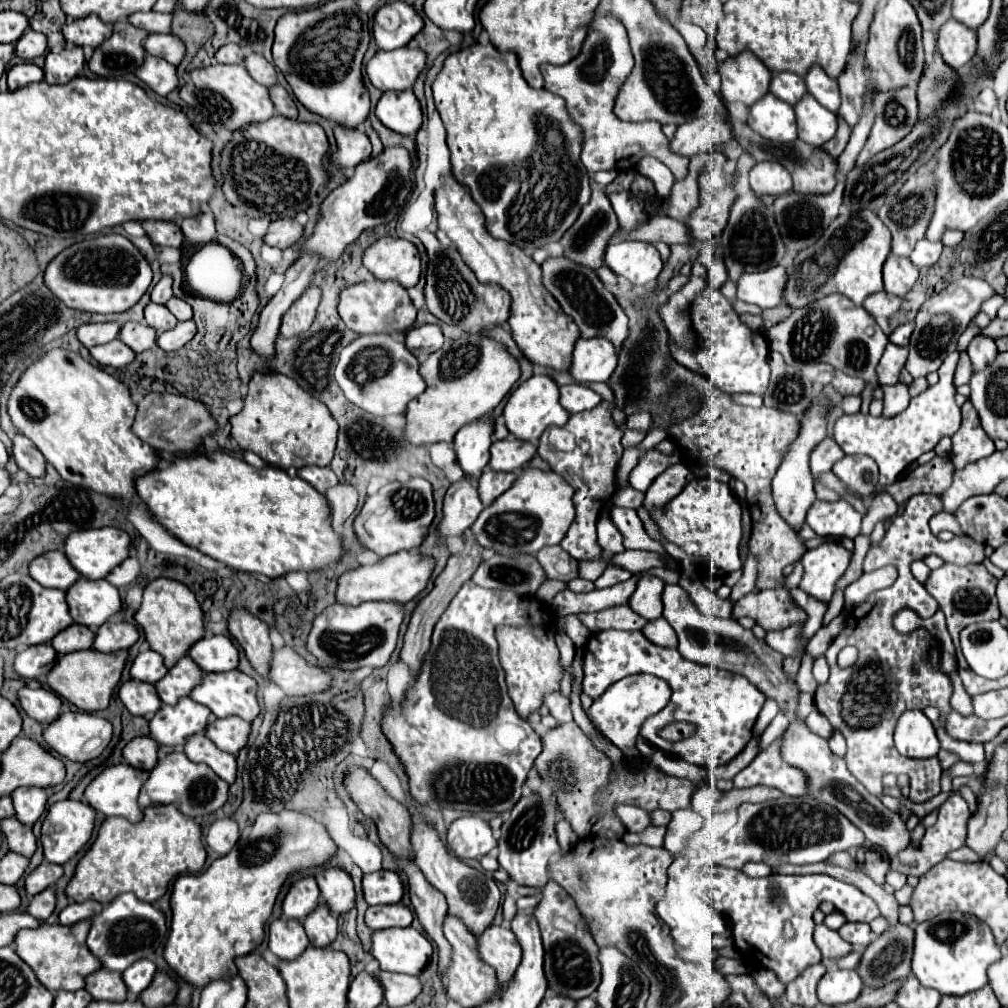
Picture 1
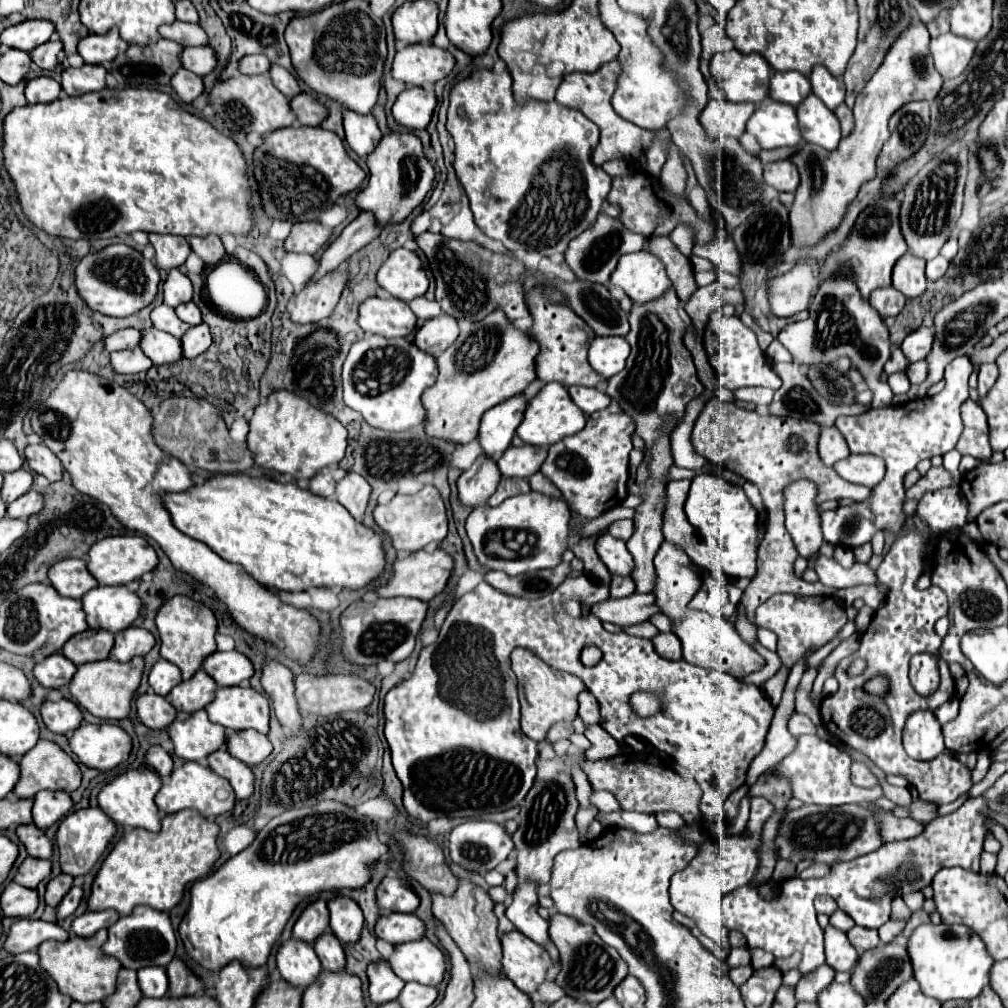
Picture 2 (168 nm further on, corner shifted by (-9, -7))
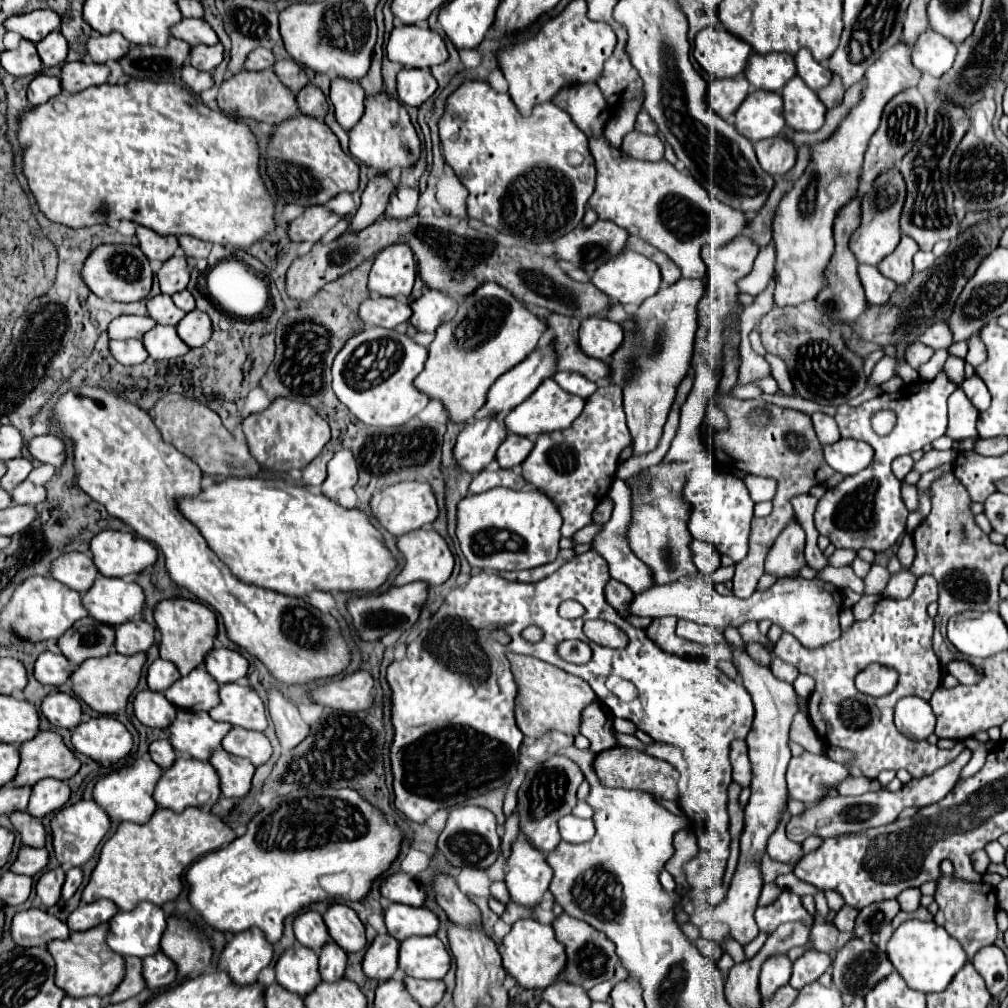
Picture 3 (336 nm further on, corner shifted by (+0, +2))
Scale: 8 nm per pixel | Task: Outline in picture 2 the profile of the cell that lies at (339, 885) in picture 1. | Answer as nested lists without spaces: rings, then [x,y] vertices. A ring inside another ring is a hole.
[[[337,894],[335,898],[329,900],[329,912],[331,912],[331,930],[333,934],[345,944],[345,942],[355,942],[359,938],[359,932],[363,928],[363,912],[359,904],[349,898]]]

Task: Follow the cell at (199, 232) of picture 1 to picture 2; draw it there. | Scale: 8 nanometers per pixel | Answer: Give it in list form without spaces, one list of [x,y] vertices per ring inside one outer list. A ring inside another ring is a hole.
[[[191,236],[187,238],[191,244],[191,250],[205,262],[205,264],[217,264],[225,258],[225,248],[219,236]]]

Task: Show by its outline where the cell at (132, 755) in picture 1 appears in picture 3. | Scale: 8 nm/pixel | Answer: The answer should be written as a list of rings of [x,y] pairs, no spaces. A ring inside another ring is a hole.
[[[166,739],[154,741],[154,743],[150,745],[150,757],[152,757],[152,761],[154,761],[156,765],[160,765],[162,769],[170,769],[172,763],[176,761],[176,753],[174,753],[172,745],[170,745]]]

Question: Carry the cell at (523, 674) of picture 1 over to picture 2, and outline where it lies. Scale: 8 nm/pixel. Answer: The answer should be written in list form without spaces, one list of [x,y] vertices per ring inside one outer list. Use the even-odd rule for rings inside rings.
[[[515,648],[511,652],[511,668],[519,680],[521,730],[529,738],[541,742],[555,722],[573,720],[577,716],[577,694],[585,690],[585,684],[577,676],[569,672],[557,672],[557,668],[547,666],[547,662],[533,656],[533,652],[527,648]]]

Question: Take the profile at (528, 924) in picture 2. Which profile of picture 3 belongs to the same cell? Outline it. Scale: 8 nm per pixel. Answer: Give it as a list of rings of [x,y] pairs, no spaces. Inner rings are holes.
[[[520,833],[512,843],[512,853],[506,865],[506,887],[512,895],[512,901],[524,907],[536,907],[540,897],[548,891],[552,879],[546,855],[542,855],[542,851],[534,851],[534,847],[530,847]]]

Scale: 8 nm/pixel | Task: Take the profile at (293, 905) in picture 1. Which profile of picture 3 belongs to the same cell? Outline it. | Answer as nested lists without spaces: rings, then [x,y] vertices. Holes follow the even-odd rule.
[[[304,911],[294,919],[294,935],[300,945],[304,945],[316,953],[322,945],[326,945],[330,941],[328,927],[326,927],[322,915],[316,911]]]

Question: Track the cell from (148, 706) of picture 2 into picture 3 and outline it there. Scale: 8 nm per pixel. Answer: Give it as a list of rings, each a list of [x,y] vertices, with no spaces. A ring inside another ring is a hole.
[[[140,691],[134,699],[134,713],[142,725],[154,729],[166,729],[176,719],[176,707],[156,691]]]

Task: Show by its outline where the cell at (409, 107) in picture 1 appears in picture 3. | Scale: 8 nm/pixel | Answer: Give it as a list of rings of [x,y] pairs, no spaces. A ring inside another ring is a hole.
[[[402,69],[398,73],[398,99],[404,105],[410,107],[420,107],[426,99],[434,95],[438,89],[438,83],[430,69],[418,71],[418,69]]]

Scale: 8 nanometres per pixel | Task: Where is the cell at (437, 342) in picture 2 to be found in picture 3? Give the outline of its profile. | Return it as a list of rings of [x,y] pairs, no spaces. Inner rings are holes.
[[[426,289],[426,293],[420,295],[416,301],[412,301],[410,307],[412,307],[410,323],[418,331],[434,333],[440,323],[448,321],[456,313],[458,303],[454,297],[450,297],[442,291]]]

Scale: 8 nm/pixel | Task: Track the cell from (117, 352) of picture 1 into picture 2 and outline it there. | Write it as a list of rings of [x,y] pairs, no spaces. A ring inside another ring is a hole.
[[[137,346],[137,348],[131,348],[131,350],[111,352],[111,366],[117,374],[137,374],[137,372],[149,370],[153,366],[153,362]]]

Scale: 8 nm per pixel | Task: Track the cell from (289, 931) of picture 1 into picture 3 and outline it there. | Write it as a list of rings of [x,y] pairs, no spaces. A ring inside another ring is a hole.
[[[296,943],[294,949],[286,951],[278,959],[276,981],[284,989],[306,997],[322,981],[318,975],[318,955]]]

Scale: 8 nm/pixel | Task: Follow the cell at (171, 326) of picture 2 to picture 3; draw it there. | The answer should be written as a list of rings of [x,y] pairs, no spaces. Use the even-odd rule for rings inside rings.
[[[160,293],[148,299],[148,315],[160,325],[178,325],[186,313],[174,305],[170,295]]]

